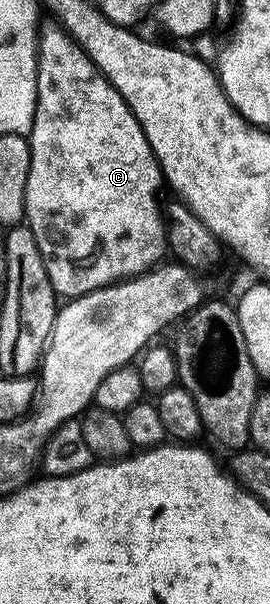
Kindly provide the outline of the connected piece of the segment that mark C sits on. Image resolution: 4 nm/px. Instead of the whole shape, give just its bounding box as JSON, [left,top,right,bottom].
[25,24,169,300]

